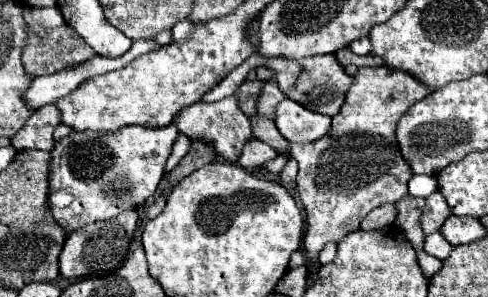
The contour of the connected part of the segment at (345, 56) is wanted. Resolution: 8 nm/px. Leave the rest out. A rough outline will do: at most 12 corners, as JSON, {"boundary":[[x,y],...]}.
{"boundary":[[350,49],[338,51],[338,63],[342,67],[356,65],[360,57],[354,55]]}

